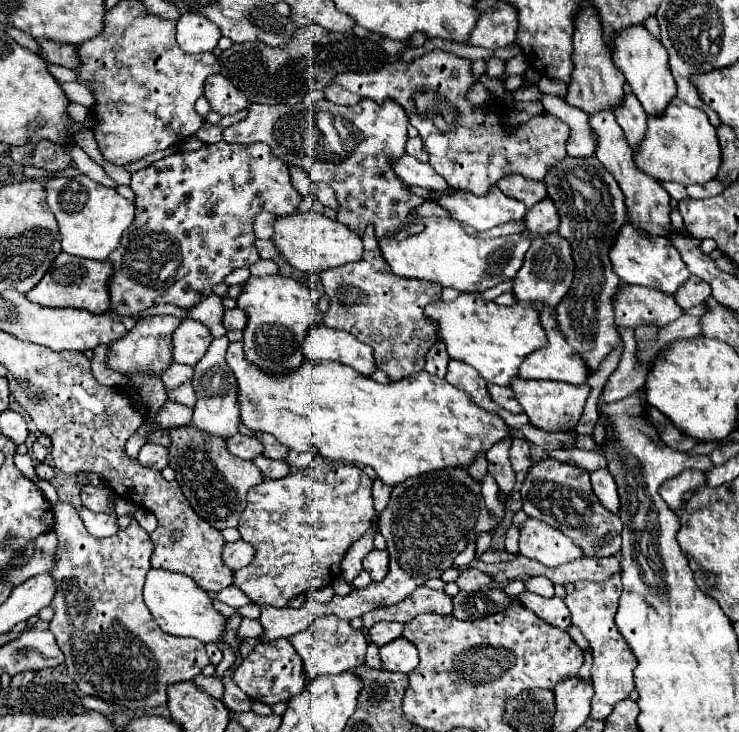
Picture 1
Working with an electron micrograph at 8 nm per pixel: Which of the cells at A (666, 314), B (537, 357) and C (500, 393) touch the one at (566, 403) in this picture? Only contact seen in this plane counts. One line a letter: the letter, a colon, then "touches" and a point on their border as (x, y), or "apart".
A: apart
B: touches (550, 380)
C: touches (516, 399)

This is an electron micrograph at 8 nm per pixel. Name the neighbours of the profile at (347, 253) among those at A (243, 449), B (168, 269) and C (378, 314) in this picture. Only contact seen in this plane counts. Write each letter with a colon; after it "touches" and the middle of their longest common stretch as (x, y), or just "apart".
A: apart
B: touches (286, 215)
C: touches (349, 262)

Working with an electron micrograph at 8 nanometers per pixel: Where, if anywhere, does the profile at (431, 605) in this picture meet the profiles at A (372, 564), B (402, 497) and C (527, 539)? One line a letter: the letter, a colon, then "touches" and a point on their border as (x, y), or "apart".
A: apart
B: touches (394, 603)
C: apart

